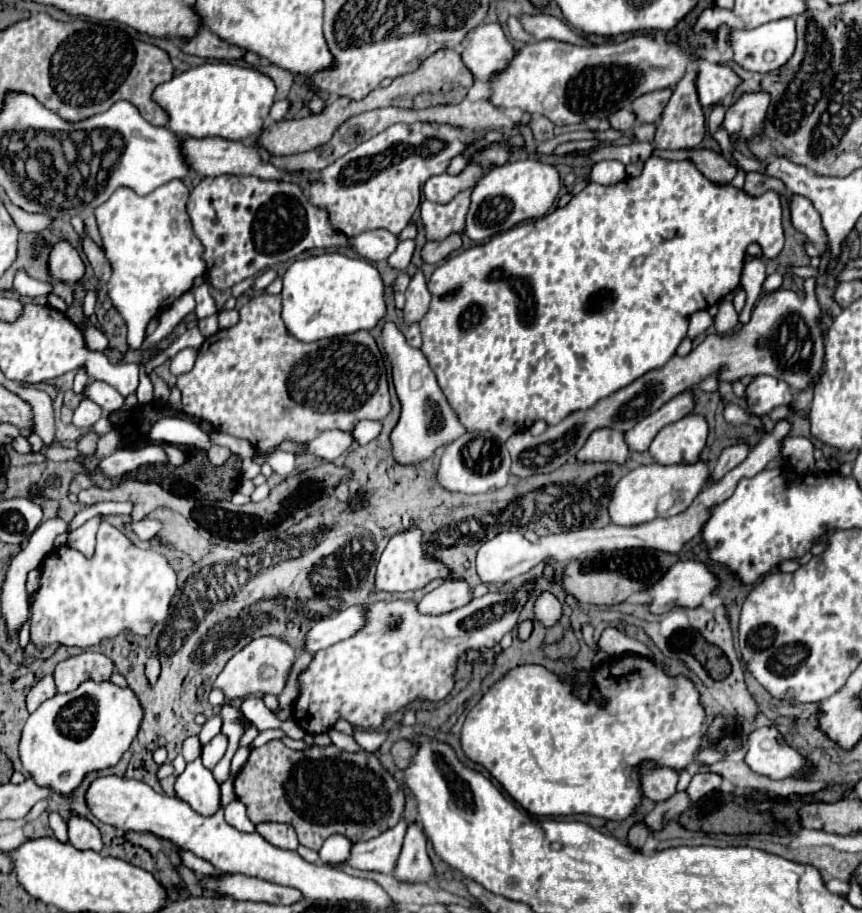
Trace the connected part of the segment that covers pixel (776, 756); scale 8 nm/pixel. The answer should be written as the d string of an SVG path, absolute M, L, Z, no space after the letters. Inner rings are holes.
M761 727L747 735L745 763L771 779L797 777L805 767L803 757L783 741L775 727Z

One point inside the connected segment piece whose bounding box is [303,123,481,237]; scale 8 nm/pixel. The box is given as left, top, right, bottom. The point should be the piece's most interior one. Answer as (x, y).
(358, 196)

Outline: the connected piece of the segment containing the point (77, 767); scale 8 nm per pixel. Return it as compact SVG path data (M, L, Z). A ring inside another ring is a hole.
M89 679L71 693L57 693L55 697L43 701L39 709L31 713L25 723L19 745L23 769L35 779L37 785L49 785L59 793L71 793L89 771L101 771L117 765L121 755L129 749L129 745L137 737L137 731L143 723L143 715L145 711L137 693L131 687L119 687L111 681L97 683Z

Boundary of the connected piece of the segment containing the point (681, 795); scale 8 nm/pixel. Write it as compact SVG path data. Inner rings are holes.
M677 791L669 799L657 803L655 809L645 817L645 823L651 829L661 829L669 819L681 815L689 805L691 805L691 797L687 795L687 791Z

